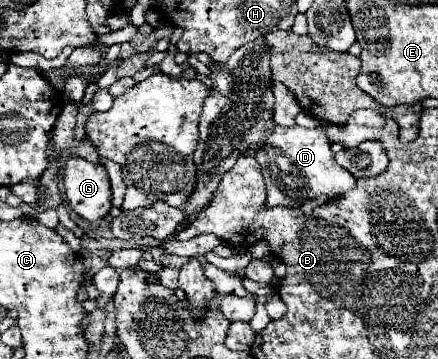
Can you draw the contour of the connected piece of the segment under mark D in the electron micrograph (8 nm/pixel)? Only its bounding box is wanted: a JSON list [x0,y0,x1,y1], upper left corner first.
[255,125,357,207]

